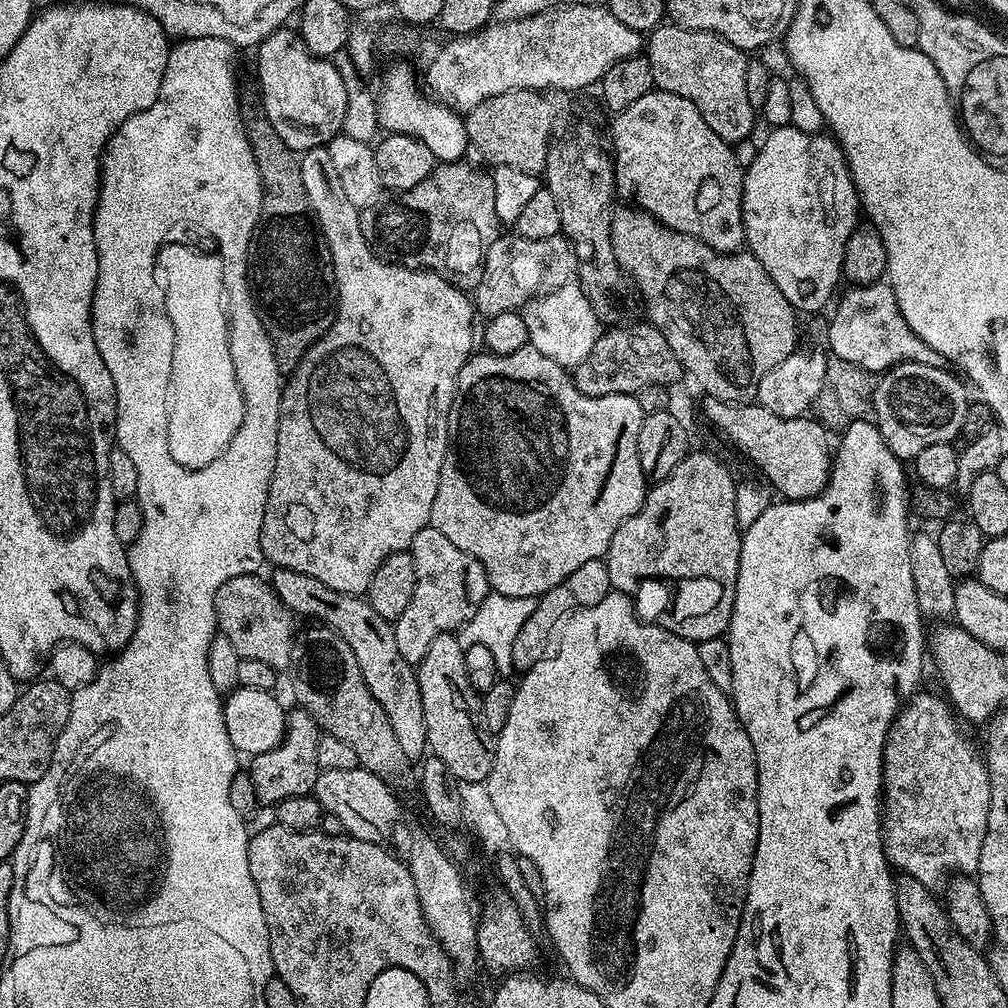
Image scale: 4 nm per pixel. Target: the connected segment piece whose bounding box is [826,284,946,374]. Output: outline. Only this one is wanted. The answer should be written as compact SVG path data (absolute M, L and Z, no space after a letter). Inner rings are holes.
M880 284L852 286L847 289L844 301L830 316L829 336L826 344L831 355L846 359L854 366L873 374L883 374L898 364L925 364L935 368L945 367L946 362L938 350L930 350L910 326L896 305L891 288Z

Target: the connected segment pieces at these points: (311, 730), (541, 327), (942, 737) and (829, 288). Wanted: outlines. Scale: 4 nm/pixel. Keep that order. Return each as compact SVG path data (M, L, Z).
M303 710L295 711L287 713L288 730L284 733L282 742L274 746L274 750L266 750L266 754L251 757L250 775L261 805L274 806L286 798L315 793L316 779L322 771L318 766L318 742L322 733L313 716Z
M576 282L563 284L529 300L522 309L522 315L529 345L569 370L575 369L582 358L594 350L594 342L602 331L602 322L596 317L590 298Z
M923 692L913 695L900 709L886 738L882 827L888 863L893 869L936 890L953 874L975 873L978 854L982 854L982 842L986 838L992 787L987 763L960 733L953 709L943 699L940 701L938 697Z
M791 126L774 128L767 134L765 140L759 141L760 149L754 162L744 169L742 214L746 248L762 262L774 286L786 294L797 313L816 314L835 294L836 283L841 283L846 242L862 216L860 196L856 193L844 151L831 135L811 136Z

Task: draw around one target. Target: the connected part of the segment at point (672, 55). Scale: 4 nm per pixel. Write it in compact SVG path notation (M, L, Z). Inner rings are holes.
M671 22L661 23L660 27L652 29L646 36L646 55L650 62L653 85L659 91L678 94L678 98L686 98L686 102L694 102L706 118L706 126L718 134L718 138L736 145L740 140L749 139L753 135L752 127L758 124L758 112L750 106L750 98L746 98L746 74L748 73L749 57L739 48L713 32L679 28Z

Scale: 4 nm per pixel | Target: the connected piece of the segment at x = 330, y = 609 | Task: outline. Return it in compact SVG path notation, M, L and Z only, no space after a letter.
M276 568L273 573L270 576L272 589L289 612L297 617L309 616L312 619L309 621L332 628L343 638L346 646L354 650L362 678L366 678L366 686L378 706L382 706L390 722L390 730L394 730L394 738L398 738L398 746L402 746L402 754L406 754L406 758L413 762L423 761L428 739L426 718L422 714L422 694L416 681L416 668L408 664L402 654L398 654L395 627L382 618L382 614L378 614L378 610L374 610L367 599L330 590L322 586L318 578L310 578L310 574L298 574L289 568Z

